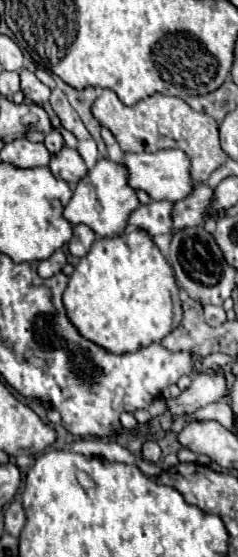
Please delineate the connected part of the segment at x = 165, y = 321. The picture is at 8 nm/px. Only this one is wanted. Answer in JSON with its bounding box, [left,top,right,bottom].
[63,229,183,353]

